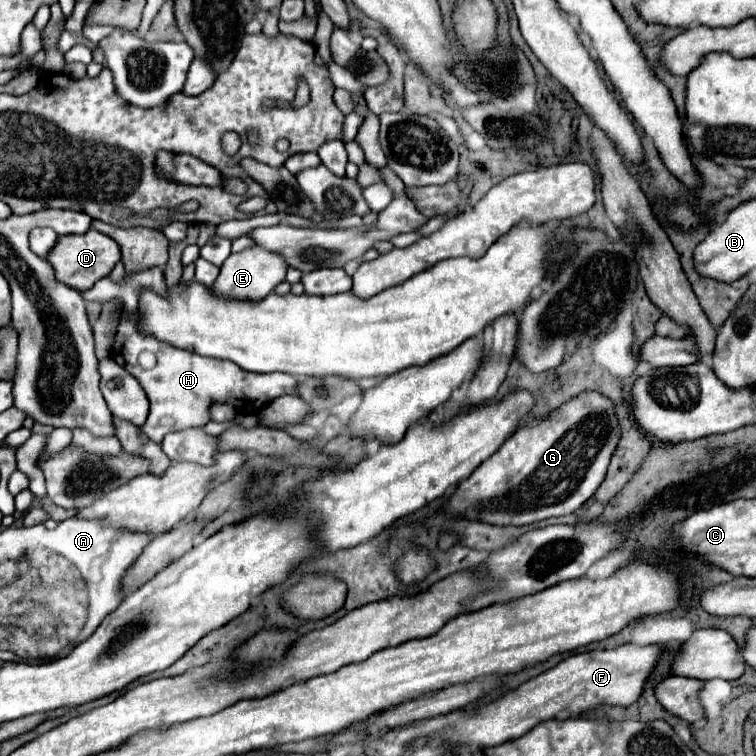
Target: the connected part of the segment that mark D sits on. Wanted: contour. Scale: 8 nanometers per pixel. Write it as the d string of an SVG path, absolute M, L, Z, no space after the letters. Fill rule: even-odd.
M88 230L86 234L80 234L80 236L60 236L50 256L46 256L46 260L50 260L50 264L54 266L58 280L62 280L64 284L80 292L90 290L94 282L108 276L112 268L120 262L120 258L122 258L120 246L110 236L96 232L96 230Z

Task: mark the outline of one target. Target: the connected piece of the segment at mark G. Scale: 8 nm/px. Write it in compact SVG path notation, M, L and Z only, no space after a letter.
M584 392L562 404L546 418L538 418L512 434L496 454L480 464L470 478L460 482L448 500L448 512L472 520L486 520L494 526L526 526L552 516L570 514L578 510L602 484L618 438L620 428L614 404L610 404L606 396L598 396L598 392Z

